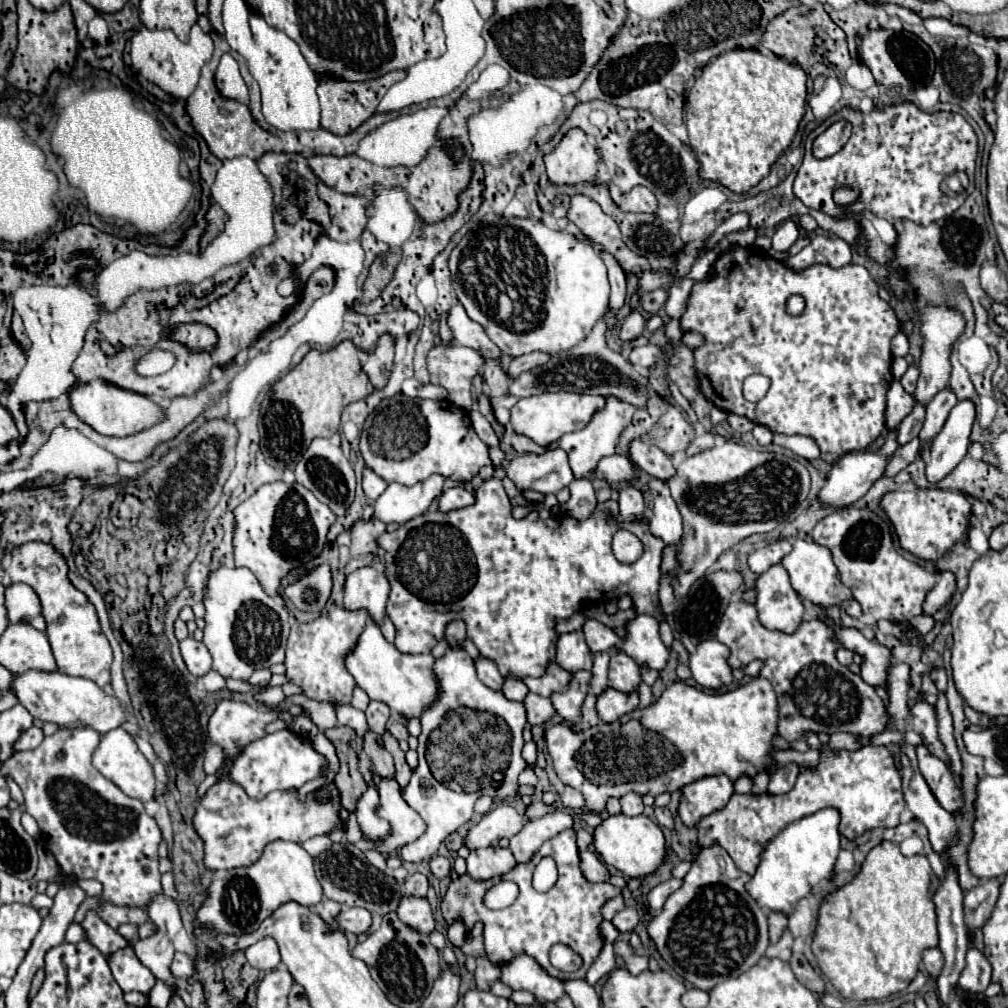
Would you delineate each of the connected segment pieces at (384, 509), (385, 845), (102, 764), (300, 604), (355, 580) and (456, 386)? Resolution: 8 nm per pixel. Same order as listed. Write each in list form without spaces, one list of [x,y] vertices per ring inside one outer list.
[[[429,476],[423,482],[417,482],[415,486],[403,486],[403,484],[389,484],[387,490],[375,500],[375,518],[381,522],[399,522],[405,524],[407,520],[421,516],[427,512],[431,502],[441,496],[443,492],[443,476]]]
[[[383,778],[377,790],[381,796],[377,816],[387,820],[391,830],[387,838],[373,840],[373,844],[379,854],[391,854],[423,836],[425,820],[421,820],[421,816],[417,816],[417,812],[413,812],[413,808],[409,808],[409,804],[403,800],[395,778]]]
[[[123,728],[109,730],[105,736],[101,736],[101,742],[97,746],[97,752],[93,752],[93,766],[105,778],[109,778],[111,782],[115,782],[131,798],[139,798],[139,800],[147,802],[147,800],[151,800],[155,796],[153,768],[147,762],[147,758],[139,752],[139,748],[133,742],[133,738],[129,736],[129,732],[125,732]]]
[[[321,564],[285,588],[285,596],[301,612],[321,612],[331,594],[331,568]]]
[[[373,566],[357,568],[347,576],[345,582],[345,608],[365,608],[371,618],[381,624],[385,616],[385,604],[389,596],[389,582],[385,580],[383,570],[375,570]]]
[[[451,340],[449,344],[435,344],[427,356],[431,384],[441,384],[449,392],[449,400],[463,410],[471,410],[469,388],[473,378],[481,372],[485,360],[473,350]]]

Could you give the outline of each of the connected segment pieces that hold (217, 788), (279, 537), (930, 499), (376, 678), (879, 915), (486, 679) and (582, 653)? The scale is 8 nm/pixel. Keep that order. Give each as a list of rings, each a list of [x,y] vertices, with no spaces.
[[[223,778],[205,792],[205,798],[199,802],[193,818],[193,826],[205,842],[205,866],[211,870],[247,866],[255,862],[265,844],[273,840],[291,840],[301,844],[311,836],[329,834],[339,818],[339,792],[331,784],[329,790],[321,794],[329,796],[331,800],[327,804],[319,804],[313,800],[313,794],[309,794],[307,802],[301,804],[295,790],[273,792],[263,800],[251,800],[239,784]]]
[[[271,482],[263,484],[251,498],[235,508],[237,530],[233,536],[235,564],[249,568],[269,596],[277,594],[281,578],[291,570],[317,556],[327,540],[327,530],[335,522],[329,506],[321,504],[313,492],[301,484]]]
[[[905,484],[881,498],[881,508],[897,530],[897,538],[903,550],[923,560],[941,558],[957,540],[967,532],[971,506],[961,492],[941,488],[917,488]]]
[[[369,620],[361,632],[357,644],[345,656],[345,668],[355,678],[355,682],[367,692],[371,700],[385,702],[391,710],[401,712],[403,716],[421,716],[421,712],[437,698],[437,682],[433,676],[431,654],[401,654],[393,644],[385,640],[381,628]]]
[[[883,840],[867,854],[851,882],[825,896],[811,948],[835,990],[861,1002],[903,992],[919,970],[923,950],[937,942],[933,870],[927,856],[907,858],[895,842]]]
[[[479,656],[475,660],[475,668],[477,668],[477,674],[481,678],[481,682],[493,690],[501,690],[501,684],[503,684],[503,676],[499,674],[499,668],[497,664],[493,664],[493,660],[485,658],[485,656]]]
[[[583,630],[567,632],[559,636],[557,642],[557,664],[569,672],[589,670],[593,666],[593,654],[587,648]]]

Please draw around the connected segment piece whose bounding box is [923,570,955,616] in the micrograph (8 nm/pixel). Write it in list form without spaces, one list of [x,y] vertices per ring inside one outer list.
[[[949,570],[939,572],[937,584],[929,590],[929,594],[927,594],[927,598],[925,598],[923,612],[933,616],[933,614],[951,598],[953,592],[955,592],[955,574],[949,572]]]

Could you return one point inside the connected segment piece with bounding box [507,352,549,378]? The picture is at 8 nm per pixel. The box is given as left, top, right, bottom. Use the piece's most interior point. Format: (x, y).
(533, 359)

